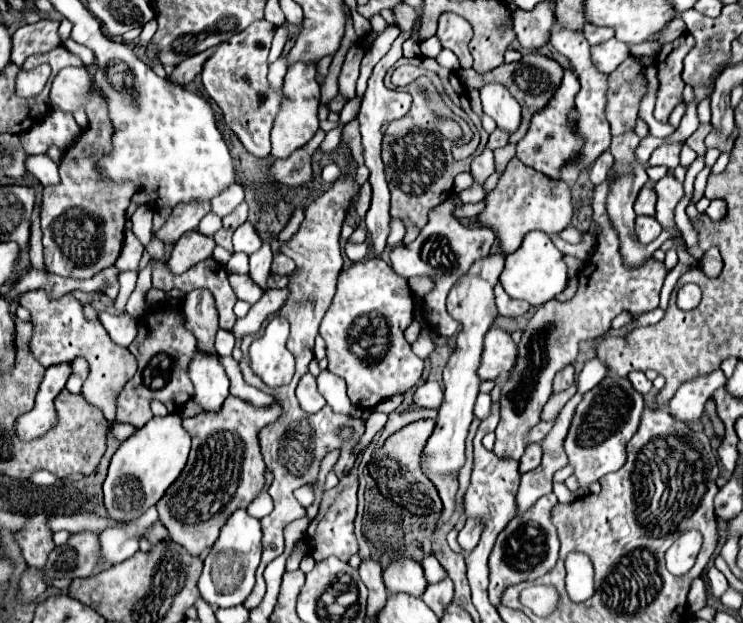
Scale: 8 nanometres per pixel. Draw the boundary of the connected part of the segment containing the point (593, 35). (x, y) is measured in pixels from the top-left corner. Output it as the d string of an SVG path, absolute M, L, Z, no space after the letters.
M587 24L583 28L583 32L585 32L585 38L587 38L589 44L601 44L601 42L605 42L613 36L611 28L599 28L599 26L593 26L593 24Z

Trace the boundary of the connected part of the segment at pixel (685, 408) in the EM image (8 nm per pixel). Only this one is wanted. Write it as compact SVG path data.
M715 370L705 376L697 376L681 384L677 394L669 402L671 416L681 422L695 422L703 414L705 402L715 394L715 390L723 388L727 382L723 370Z

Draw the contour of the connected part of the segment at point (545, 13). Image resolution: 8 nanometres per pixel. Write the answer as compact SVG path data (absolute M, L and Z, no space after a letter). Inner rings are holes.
M547 2L535 6L533 10L517 10L513 18L513 30L517 40L527 50L539 50L549 42L549 32L553 26L553 10Z

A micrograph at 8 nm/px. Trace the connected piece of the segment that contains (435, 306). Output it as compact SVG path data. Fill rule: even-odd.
M451 198L447 202L441 202L441 206L433 208L433 212L429 214L429 222L419 232L417 240L407 246L397 246L391 252L393 270L399 276L403 276L403 278L425 276L435 282L435 288L423 296L423 312L425 312L427 326L445 338L451 338L459 332L459 322L455 322L455 318L449 316L447 306L445 306L449 290L463 274L467 274L467 270L473 266L475 260L489 256L489 250L495 242L495 234L487 228L473 228L471 230L471 228L461 226L459 220L451 216L453 208L455 208L455 204Z

